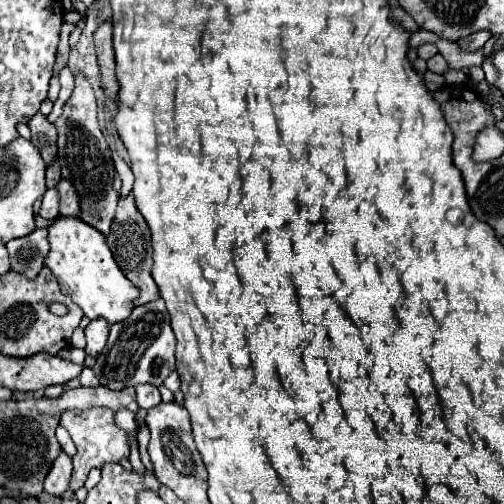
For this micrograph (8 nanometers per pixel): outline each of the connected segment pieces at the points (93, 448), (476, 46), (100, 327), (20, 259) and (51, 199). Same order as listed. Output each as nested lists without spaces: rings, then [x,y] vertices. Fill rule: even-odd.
[[[93,408],[93,410],[85,410],[85,412],[65,410],[61,414],[59,424],[71,434],[71,438],[77,446],[77,456],[73,456],[73,474],[71,474],[71,484],[69,484],[69,490],[73,490],[73,492],[85,484],[91,468],[101,468],[101,464],[105,464],[105,462],[119,462],[123,456],[129,456],[127,432],[123,432],[115,424],[115,412],[111,412],[109,408]]]
[[[477,32],[477,34],[471,34],[471,36],[467,36],[467,38],[459,38],[457,44],[459,44],[459,48],[461,48],[463,52],[475,52],[475,50],[481,50],[483,44],[485,44],[489,38],[491,38],[489,32]]]
[[[99,318],[99,320],[93,320],[87,328],[85,328],[85,336],[87,336],[87,348],[85,352],[93,358],[97,358],[107,342],[107,336],[109,336],[109,324],[107,320]]]
[[[37,228],[29,236],[15,238],[5,244],[9,250],[11,270],[23,274],[29,280],[35,280],[39,270],[45,266],[45,256],[49,252],[47,228]]]
[[[49,188],[45,192],[39,216],[45,218],[45,220],[55,220],[59,216],[59,194],[55,192],[55,188]]]

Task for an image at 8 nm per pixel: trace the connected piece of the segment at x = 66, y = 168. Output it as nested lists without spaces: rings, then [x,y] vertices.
[[[83,76],[75,78],[75,90],[63,108],[63,116],[55,122],[55,126],[59,132],[59,140],[57,140],[59,154],[57,156],[61,164],[61,178],[69,180],[81,198],[81,208],[79,208],[77,218],[91,224],[103,236],[107,236],[109,226],[115,216],[119,192],[113,190],[115,168],[111,160],[111,150],[99,130],[97,102],[93,96],[93,88]]]

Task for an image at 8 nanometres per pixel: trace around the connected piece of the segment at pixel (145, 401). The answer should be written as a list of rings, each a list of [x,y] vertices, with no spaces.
[[[139,384],[135,390],[137,390],[137,404],[139,404],[139,408],[143,408],[143,410],[149,410],[149,408],[153,408],[155,404],[161,402],[159,390],[157,390],[155,386],[151,386],[151,384]]]

